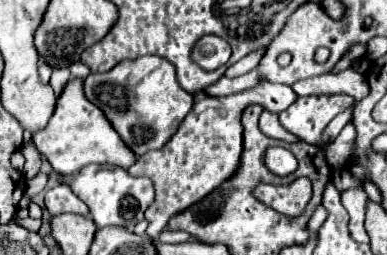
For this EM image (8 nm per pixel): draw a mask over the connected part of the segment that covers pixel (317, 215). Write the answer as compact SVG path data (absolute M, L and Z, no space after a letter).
M320 205L320 207L314 211L314 215L310 217L310 221L308 221L308 231L310 231L310 233L316 233L316 231L322 227L324 221L326 221L326 211L324 211L324 207Z

